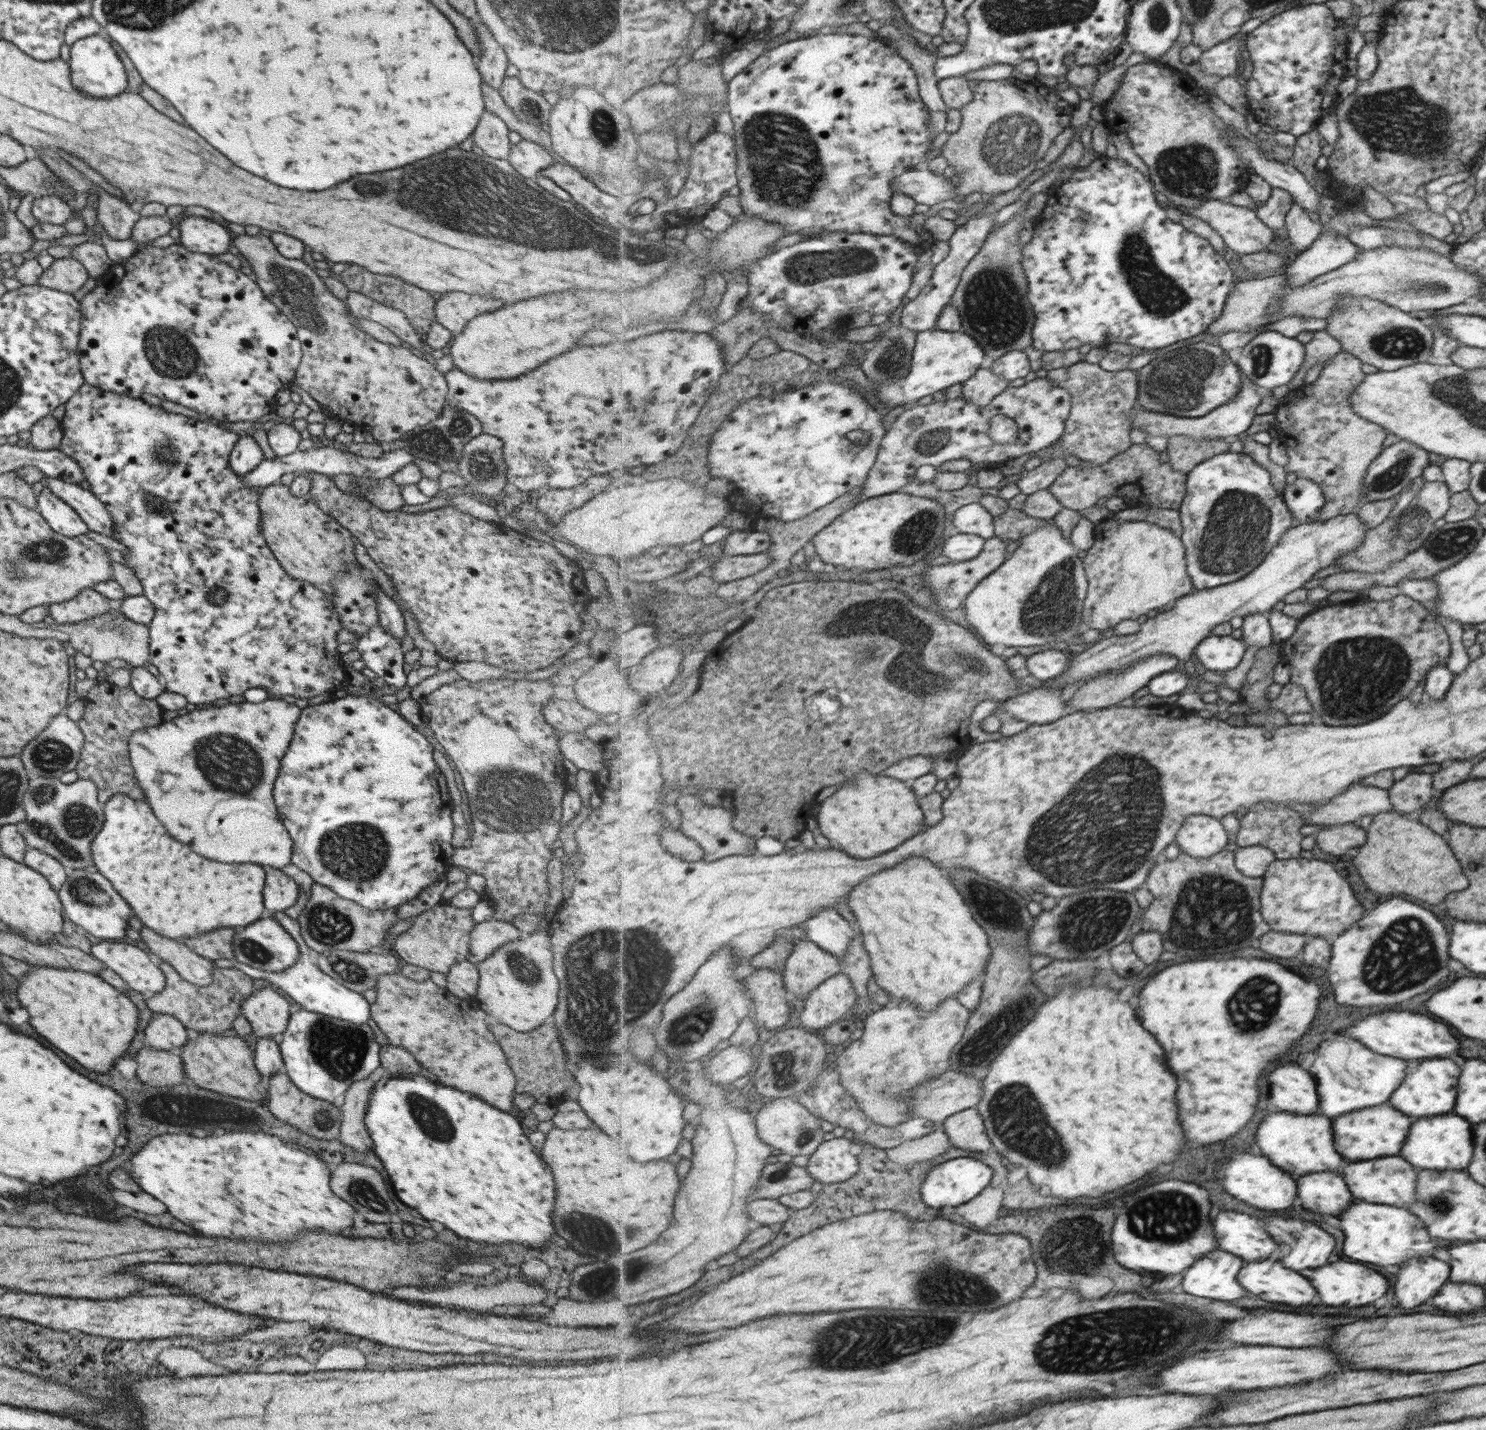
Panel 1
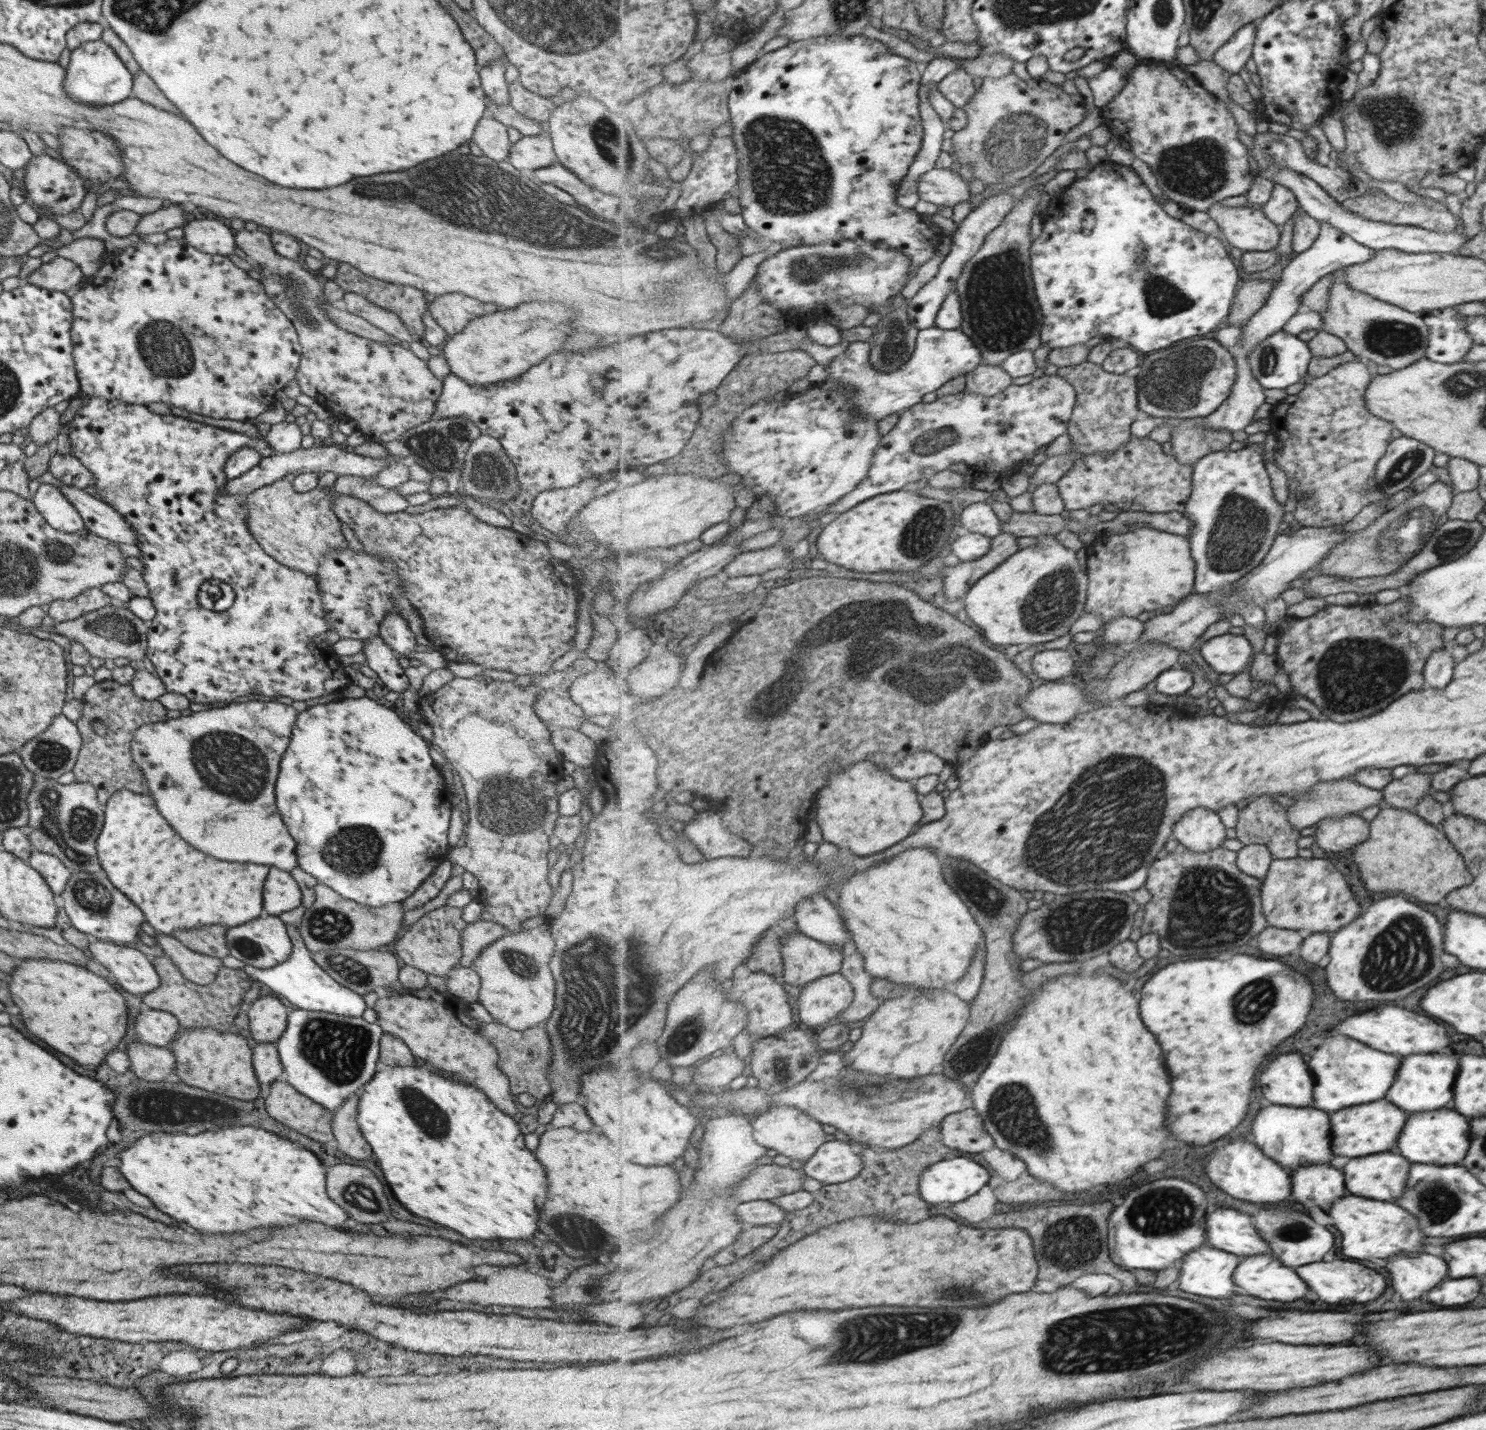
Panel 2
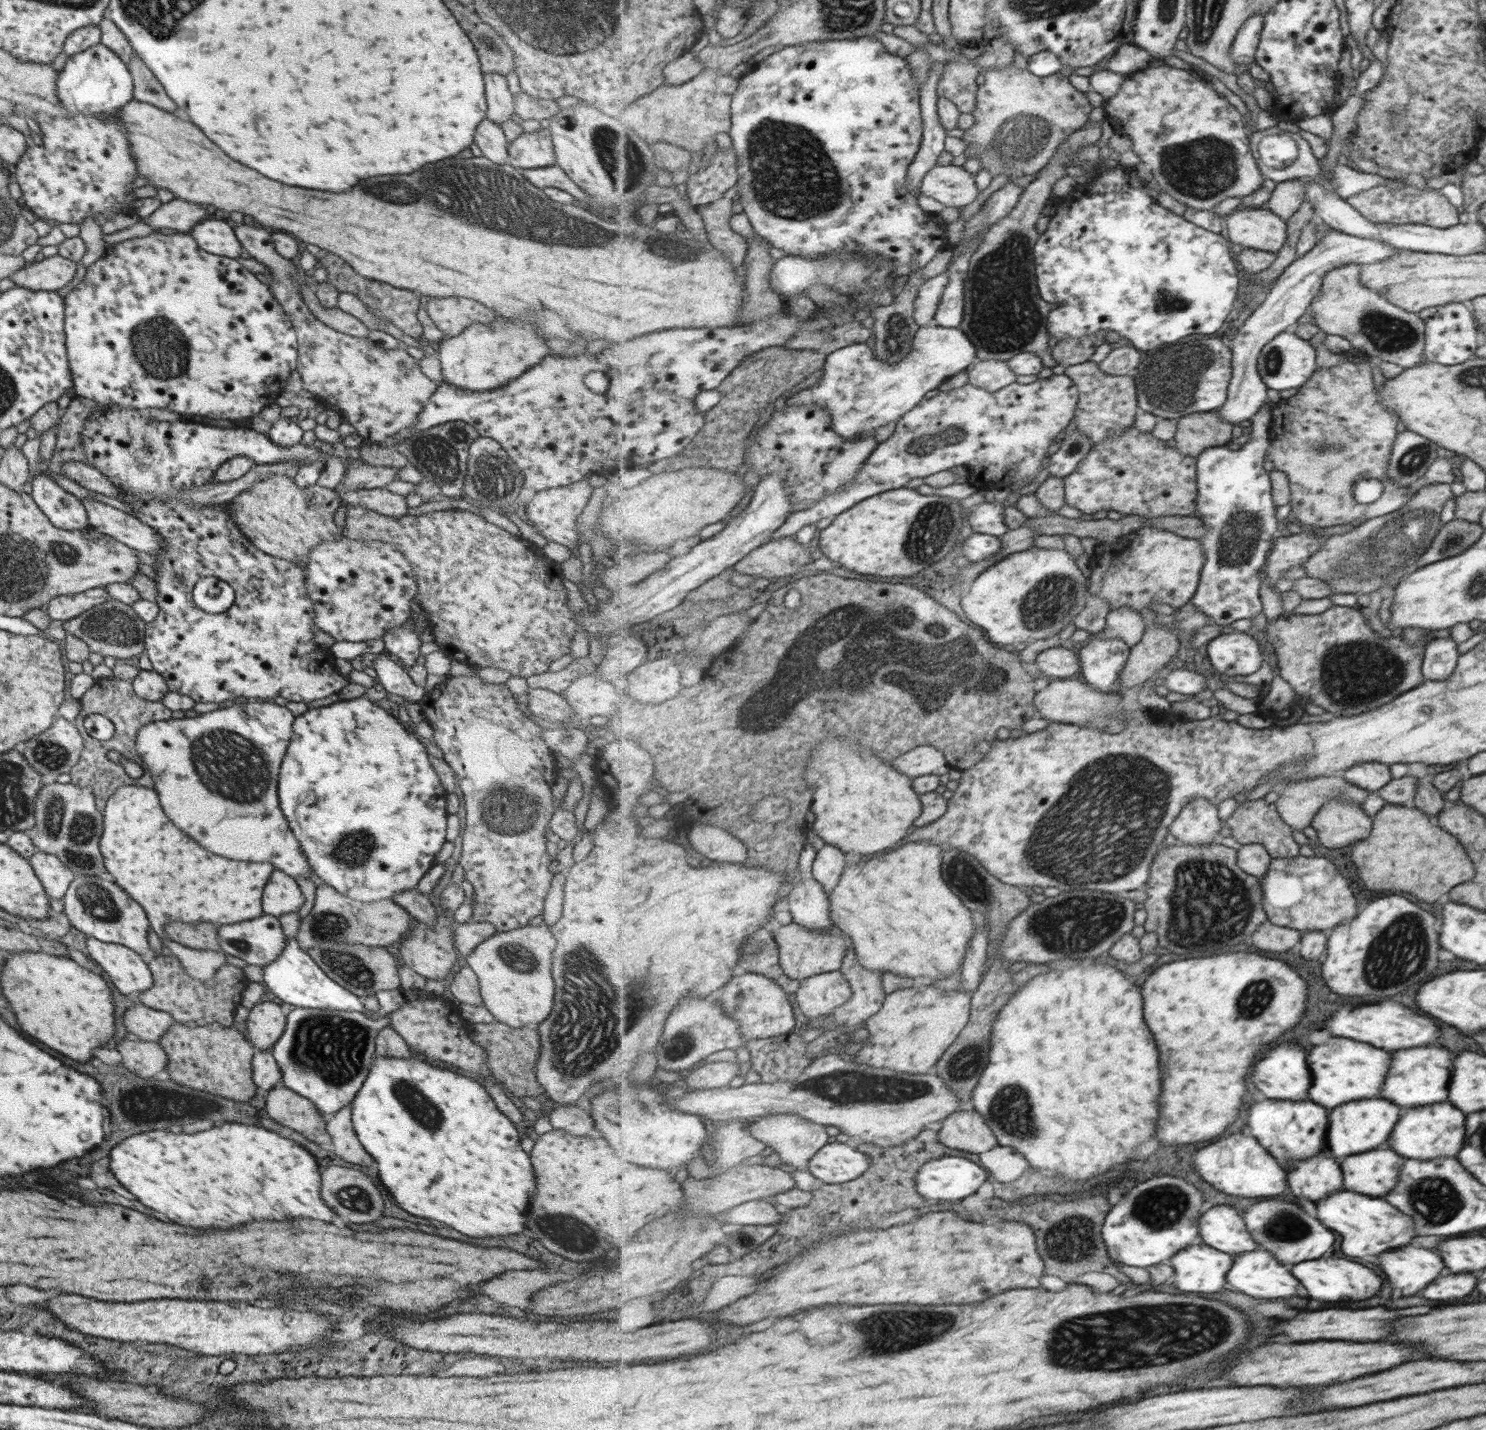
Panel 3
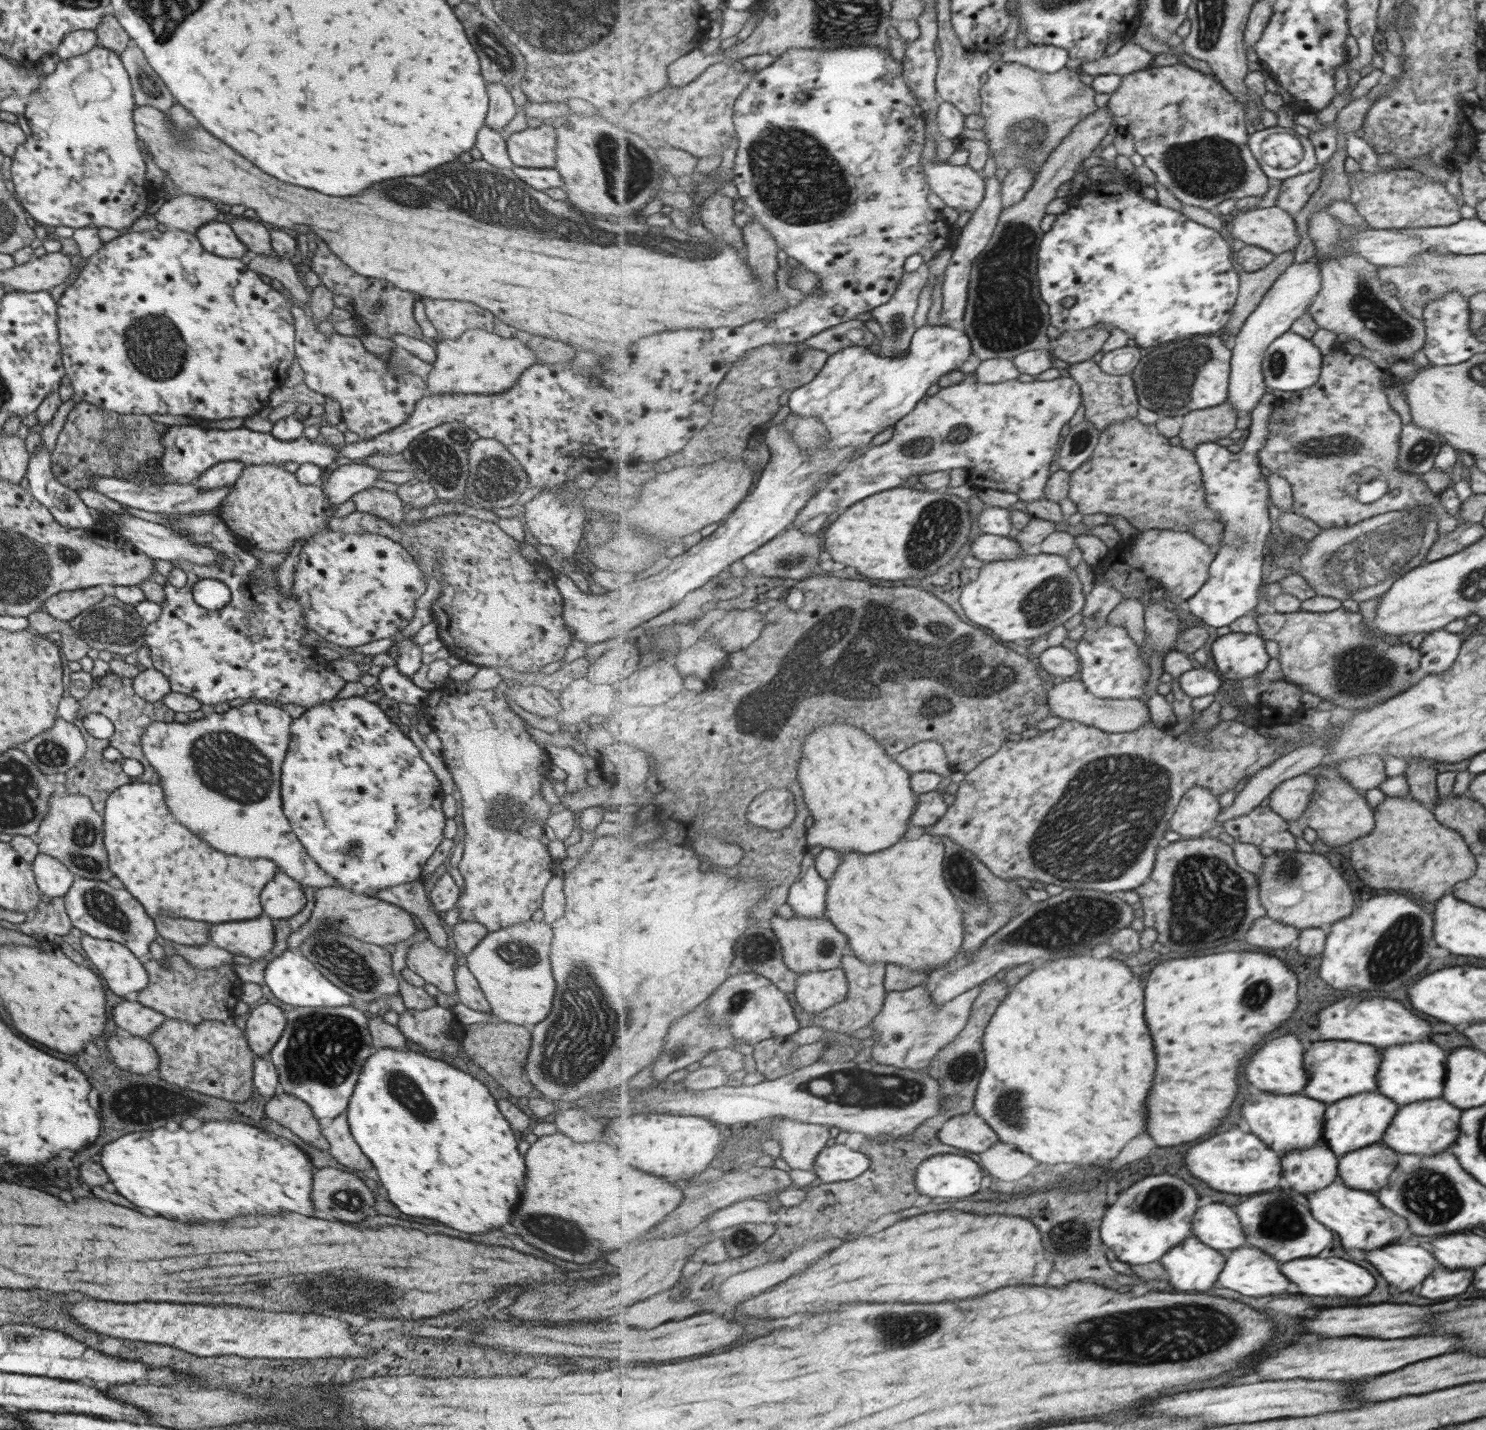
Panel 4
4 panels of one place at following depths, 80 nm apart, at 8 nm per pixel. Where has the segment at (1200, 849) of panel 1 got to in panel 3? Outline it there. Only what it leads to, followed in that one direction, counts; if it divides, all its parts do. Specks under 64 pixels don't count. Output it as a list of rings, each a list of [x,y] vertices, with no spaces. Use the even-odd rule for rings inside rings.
[[[1198,796],[1197,804],[1188,804],[1184,811],[1176,818],[1171,826],[1170,834],[1182,844],[1189,845],[1211,845],[1220,839],[1221,828],[1225,822],[1220,817],[1220,809],[1204,796]]]

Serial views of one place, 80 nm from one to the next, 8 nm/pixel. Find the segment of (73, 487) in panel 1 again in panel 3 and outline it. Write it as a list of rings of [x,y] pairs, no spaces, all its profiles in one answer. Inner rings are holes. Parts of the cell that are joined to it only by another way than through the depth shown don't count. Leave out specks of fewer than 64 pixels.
[[[81,500],[80,502],[85,509],[87,524],[93,530],[110,536],[129,548],[150,555],[155,556],[164,549],[162,538],[156,530],[132,515],[95,500]]]

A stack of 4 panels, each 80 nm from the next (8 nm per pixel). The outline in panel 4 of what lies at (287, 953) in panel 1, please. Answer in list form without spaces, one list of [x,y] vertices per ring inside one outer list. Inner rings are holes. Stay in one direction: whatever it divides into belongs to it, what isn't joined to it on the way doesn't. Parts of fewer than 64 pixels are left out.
[[[265,913],[255,920],[213,924],[209,930],[211,944],[237,956],[261,960],[274,945],[273,920]]]

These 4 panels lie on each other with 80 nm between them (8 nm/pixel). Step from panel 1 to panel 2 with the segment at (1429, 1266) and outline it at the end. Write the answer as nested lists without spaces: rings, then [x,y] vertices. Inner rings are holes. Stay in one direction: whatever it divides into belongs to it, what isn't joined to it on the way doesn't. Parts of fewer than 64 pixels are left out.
[[[1403,1252],[1389,1260],[1389,1274],[1391,1286],[1399,1298],[1403,1302],[1411,1302],[1445,1278],[1447,1264],[1431,1254]]]

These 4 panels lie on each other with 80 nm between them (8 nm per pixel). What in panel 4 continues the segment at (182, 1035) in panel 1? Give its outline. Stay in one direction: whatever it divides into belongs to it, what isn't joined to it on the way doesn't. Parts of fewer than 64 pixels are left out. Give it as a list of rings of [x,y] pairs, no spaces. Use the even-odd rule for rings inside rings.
[[[124,999],[113,1007],[111,1018],[116,1026],[127,1030],[132,1036],[147,1038],[160,1027],[161,1021],[165,1020],[166,1016],[137,1001],[130,1002]]]

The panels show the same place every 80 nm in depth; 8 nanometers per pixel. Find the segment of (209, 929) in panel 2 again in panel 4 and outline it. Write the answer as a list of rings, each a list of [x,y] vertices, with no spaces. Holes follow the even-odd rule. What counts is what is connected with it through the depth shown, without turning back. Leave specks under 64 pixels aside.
[[[155,916],[156,933],[170,940],[171,943],[177,943],[189,946],[201,946],[209,943],[209,924],[201,922],[191,922],[191,920],[173,920],[165,916]]]

